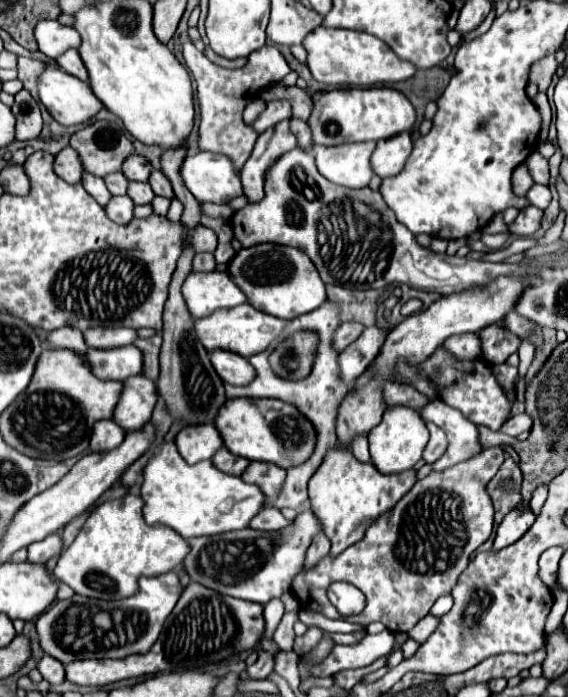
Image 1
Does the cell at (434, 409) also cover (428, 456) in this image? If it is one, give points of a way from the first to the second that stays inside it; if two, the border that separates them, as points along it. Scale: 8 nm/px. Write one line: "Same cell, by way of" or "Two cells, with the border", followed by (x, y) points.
Two cells, with the border (426, 423), (435, 423), (442, 431), (445, 431), (448, 438), (448, 451), (431, 465)

